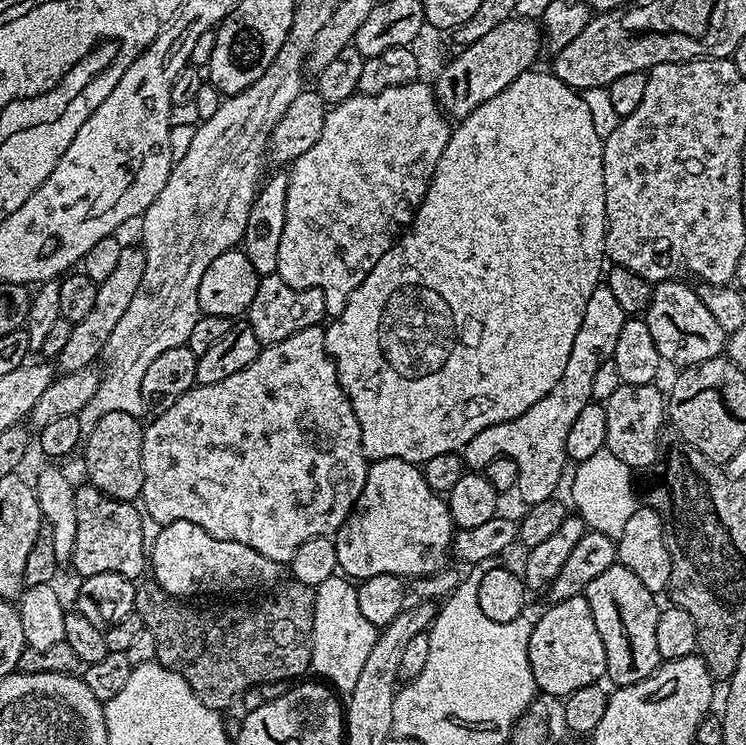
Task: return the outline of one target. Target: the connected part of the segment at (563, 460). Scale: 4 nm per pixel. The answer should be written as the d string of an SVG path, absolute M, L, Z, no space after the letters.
M598 286L594 294L590 294L590 302L586 302L586 310L582 314L582 326L578 326L578 335L574 337L574 350L570 350L570 358L566 361L566 370L562 370L562 378L558 378L558 386L546 394L526 414L514 418L508 424L486 426L486 430L478 430L470 442L462 449L465 469L482 470L490 466L494 458L510 458L518 466L518 482L515 491L531 506L538 502L546 502L557 495L556 487L564 476L564 464L569 463L566 454L566 434L570 434L570 426L574 426L574 418L578 418L582 406L591 400L590 389L594 383L594 374L602 362L612 359L614 346L618 346L618 334L622 334L622 326L626 313L618 306L614 294L610 294L607 286Z

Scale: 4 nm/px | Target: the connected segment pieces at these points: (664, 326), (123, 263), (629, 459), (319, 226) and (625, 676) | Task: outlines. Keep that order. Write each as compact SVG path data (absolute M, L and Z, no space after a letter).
M669 278L659 281L652 289L650 306L646 319L650 326L650 334L654 337L654 346L658 346L661 361L679 366L701 364L704 360L713 360L726 348L726 334L718 322L702 306L702 298L695 287L687 288L679 284L679 279Z
M130 242L125 243L114 271L107 276L106 282L96 286L98 294L94 298L93 308L86 313L86 318L82 318L82 322L73 324L70 330L70 339L66 341L66 346L62 346L62 354L58 354L54 358L55 367L61 373L93 367L101 359L103 348L109 341L114 326L121 320L122 314L129 307L145 269L146 254L142 247L135 243L134 245Z
M620 384L604 404L606 442L604 447L614 458L622 458L633 470L648 468L660 452L660 427L666 424L666 396L651 384Z
M417 82L406 86L394 86L388 90L382 90L380 94L373 96L354 95L346 98L341 104L331 105L325 111L322 122L322 134L318 134L318 142L306 154L302 154L293 160L288 172L288 189L286 190L286 226L282 226L282 243L278 245L278 266L275 275L282 278L295 288L317 288L322 290L322 298L326 302L326 313L329 317L338 317L343 312L350 294L364 281L366 274L374 270L378 258L390 250L390 246L400 239L402 233L412 223L424 195L428 192L428 183L432 181L434 170L442 158L442 150L446 150L448 140L452 136L453 125L449 117L445 116L431 83Z
M619 562L598 574L598 578L590 582L586 595L590 614L594 614L594 626L598 626L602 646L606 646L607 679L612 679L616 688L642 682L642 678L649 676L662 663L656 637L661 609L661 605L656 604L657 597L642 586L634 570Z

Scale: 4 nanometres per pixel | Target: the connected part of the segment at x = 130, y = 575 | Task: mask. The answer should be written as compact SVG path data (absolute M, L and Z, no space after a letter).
M87 482L81 484L82 486L76 488L74 498L78 534L74 534L71 567L76 567L77 577L80 578L90 574L122 574L127 580L139 581L150 564L141 509L135 503L110 498L93 484Z

